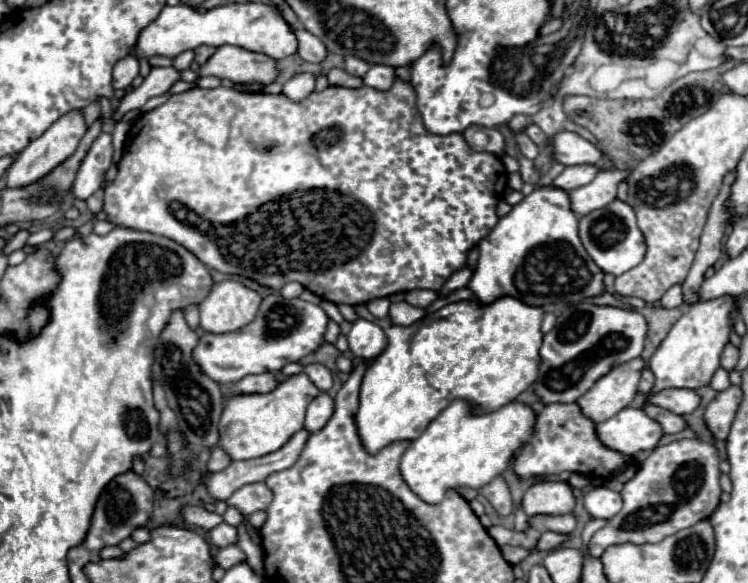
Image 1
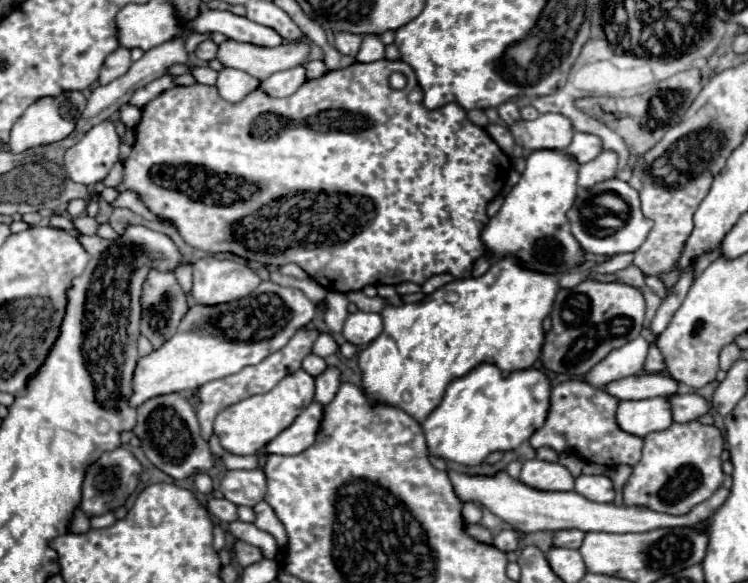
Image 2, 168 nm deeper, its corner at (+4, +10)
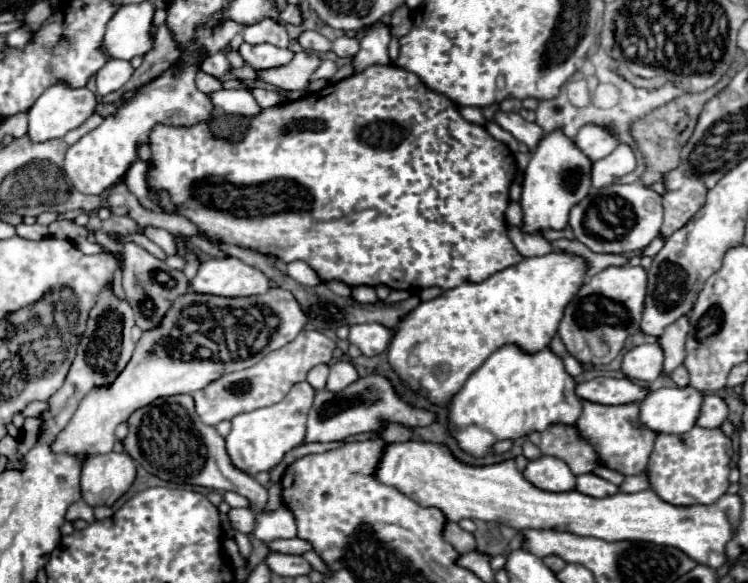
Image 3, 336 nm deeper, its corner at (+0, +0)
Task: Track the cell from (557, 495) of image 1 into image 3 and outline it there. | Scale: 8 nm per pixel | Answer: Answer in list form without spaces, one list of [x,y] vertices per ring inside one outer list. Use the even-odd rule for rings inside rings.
[[[543,456],[527,464],[523,476],[537,488],[547,492],[571,492],[575,490],[575,476],[559,458]]]

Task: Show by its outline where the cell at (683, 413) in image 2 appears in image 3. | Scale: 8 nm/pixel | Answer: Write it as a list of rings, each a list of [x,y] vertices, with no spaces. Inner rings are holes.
[[[717,394],[703,396],[701,412],[697,418],[697,426],[701,428],[719,428],[727,420],[727,404]]]

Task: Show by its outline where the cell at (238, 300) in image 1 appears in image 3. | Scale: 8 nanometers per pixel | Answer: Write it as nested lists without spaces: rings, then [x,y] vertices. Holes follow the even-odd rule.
[[[211,258],[201,262],[191,288],[197,294],[225,298],[257,296],[269,290],[269,278],[237,258]]]

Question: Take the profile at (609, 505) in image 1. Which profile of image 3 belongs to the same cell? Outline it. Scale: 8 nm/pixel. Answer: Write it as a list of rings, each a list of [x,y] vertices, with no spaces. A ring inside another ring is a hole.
[[[581,474],[577,476],[577,490],[591,498],[607,498],[619,492],[619,486],[595,476],[595,474]]]

